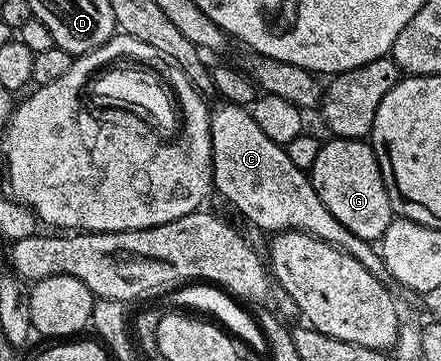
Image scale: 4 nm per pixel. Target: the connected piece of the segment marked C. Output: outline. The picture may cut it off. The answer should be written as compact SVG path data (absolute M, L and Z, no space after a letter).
M220 102L211 109L212 183L250 223L267 234L277 232L309 232L322 242L330 242L346 254L358 258L370 274L383 277L384 263L379 251L369 241L358 238L322 206L322 198L314 190L309 173L290 162L287 147L270 142L254 122L248 108Z

